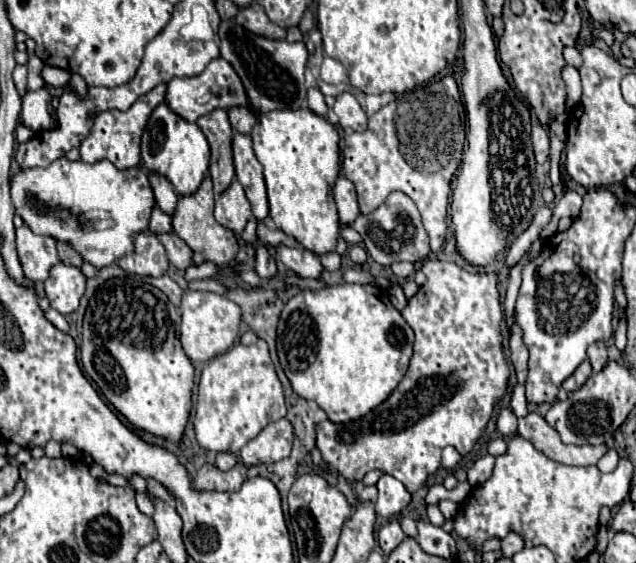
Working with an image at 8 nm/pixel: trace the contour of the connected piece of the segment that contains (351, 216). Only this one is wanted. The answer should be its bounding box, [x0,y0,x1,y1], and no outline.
[333,174,359,226]

